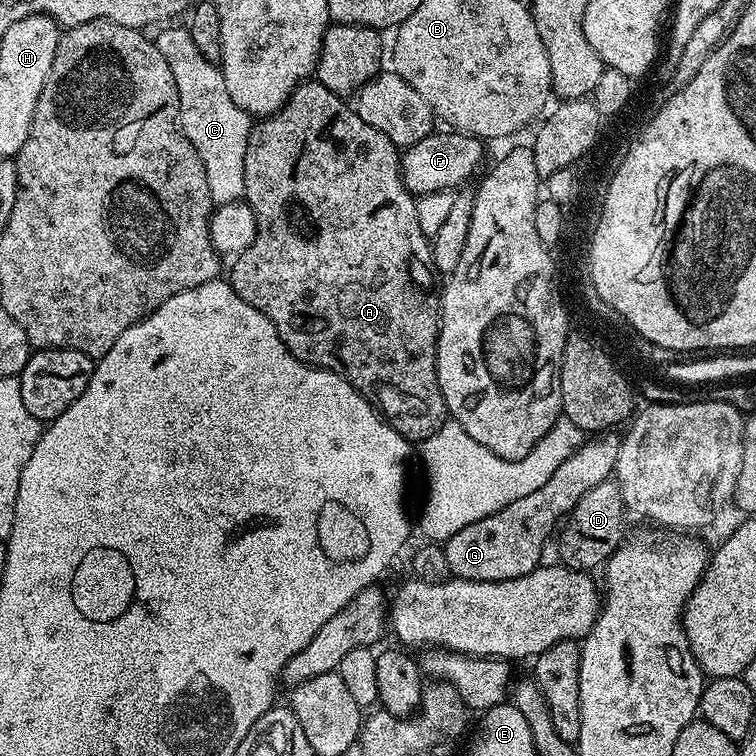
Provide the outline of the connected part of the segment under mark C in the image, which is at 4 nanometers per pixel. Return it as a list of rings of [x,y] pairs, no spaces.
[[[164,26],[154,39],[162,58],[170,62],[170,74],[174,74],[174,86],[178,86],[180,130],[198,150],[202,166],[206,166],[206,186],[210,186],[213,205],[234,203],[244,194],[244,163],[246,142],[252,133],[253,117],[238,107],[226,91],[224,70],[215,60],[207,60],[198,50],[187,27]]]

